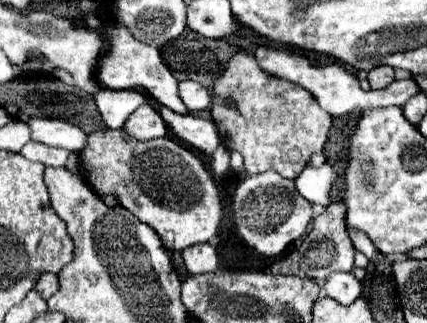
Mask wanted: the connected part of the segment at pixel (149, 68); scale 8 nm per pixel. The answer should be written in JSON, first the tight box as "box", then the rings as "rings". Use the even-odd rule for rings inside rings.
{"box":[97,24,189,114],"rings":[[[109,24],[105,28],[107,40],[109,40],[109,50],[107,54],[99,60],[99,70],[97,70],[97,78],[101,82],[101,86],[105,88],[113,88],[113,90],[129,90],[129,88],[143,88],[147,90],[157,102],[161,102],[163,106],[171,108],[177,114],[189,114],[189,110],[181,104],[179,96],[177,96],[177,80],[173,78],[173,74],[169,72],[169,68],[163,64],[161,54],[155,46],[151,44],[143,44],[139,40],[135,40],[131,36],[131,32],[123,26],[123,24]]]}

